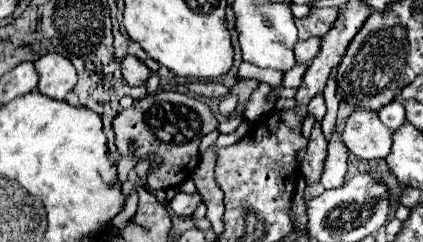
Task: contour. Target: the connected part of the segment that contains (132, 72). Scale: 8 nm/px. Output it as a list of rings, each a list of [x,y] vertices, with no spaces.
[[[128,54],[122,62],[122,76],[130,86],[142,86],[150,78],[150,70],[142,60]]]

